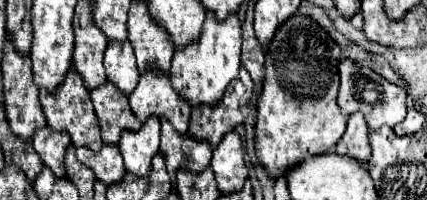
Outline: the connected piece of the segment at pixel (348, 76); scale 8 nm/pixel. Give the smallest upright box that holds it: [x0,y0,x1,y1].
[338,59,408,129]

